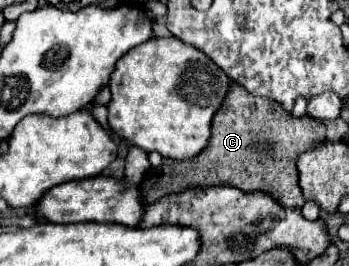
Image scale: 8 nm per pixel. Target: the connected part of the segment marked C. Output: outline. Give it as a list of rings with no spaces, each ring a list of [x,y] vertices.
[[[232,84],[226,100],[222,102],[222,108],[216,112],[216,116],[212,120],[212,136],[210,136],[208,146],[192,160],[162,160],[162,164],[146,176],[146,184],[140,182],[140,188],[146,190],[146,192],[142,192],[142,198],[144,198],[144,202],[156,202],[168,194],[180,194],[186,188],[226,184],[226,186],[234,186],[242,192],[270,194],[284,208],[302,208],[304,196],[298,186],[296,158],[302,152],[314,150],[324,142],[326,142],[326,128],[322,122],[316,122],[314,118],[308,118],[308,116],[294,118],[278,102],[272,102],[270,98],[254,96],[248,90],[240,88],[238,84]]]

